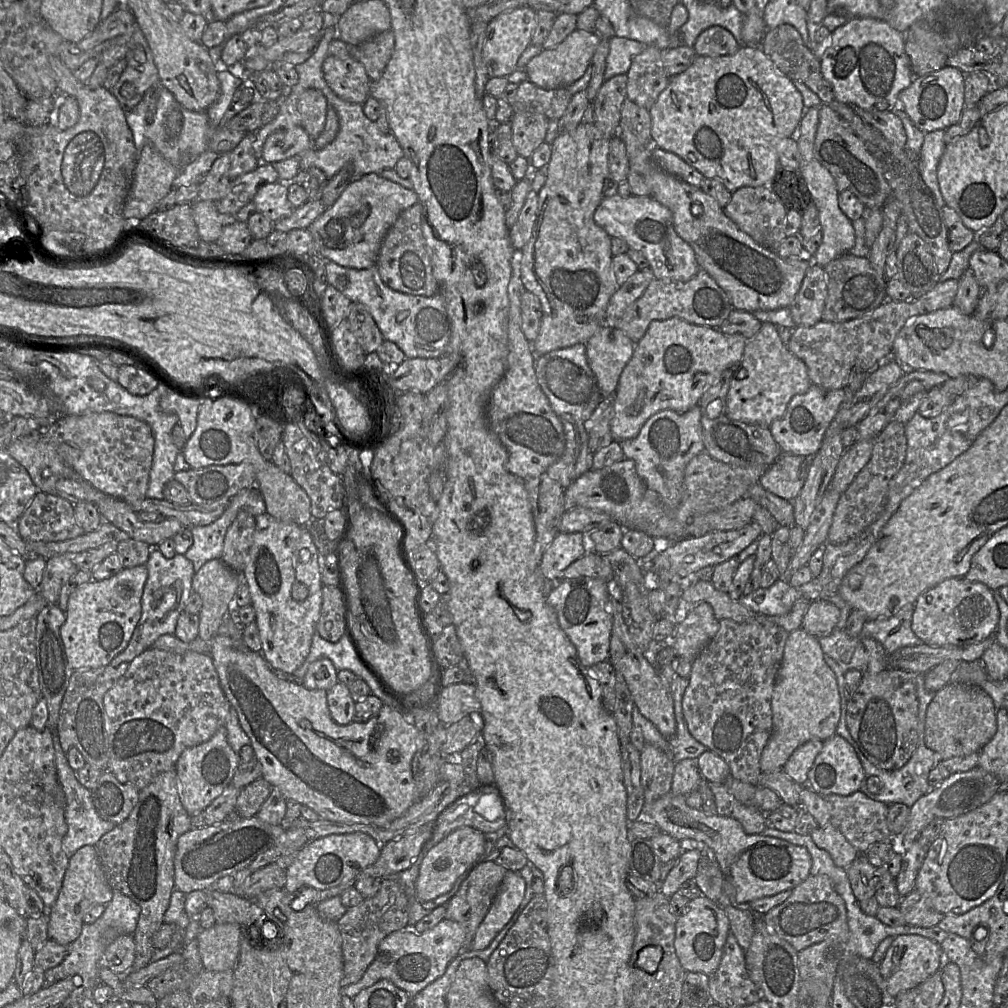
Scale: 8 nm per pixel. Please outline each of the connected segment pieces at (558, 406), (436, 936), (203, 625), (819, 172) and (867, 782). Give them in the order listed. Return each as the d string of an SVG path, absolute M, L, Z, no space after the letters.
M582 343L536 355L535 371L541 389L563 424L566 445L561 458L548 469L548 475L565 490L585 472L593 469L594 453L589 448L587 422L603 400L599 383L592 371Z
M447 918L424 932L415 931L414 926L393 932L380 942L377 956L362 979L342 989L342 996L353 999L362 990L386 979L414 997L444 974L449 963L464 949L465 944L464 927Z
M220 559L206 562L192 578L192 590L202 599L198 613L198 637L210 642L225 613L234 609L233 601L242 575L230 569Z
M819 107L806 109L799 126L798 148L801 155L799 172L804 177L811 193L820 218L822 242L812 261L821 267L826 267L832 260L849 253L855 245L855 233L852 221L845 215L839 206L839 191L829 171L815 156L815 137L819 124Z
M925 674L915 675L915 684L919 700L918 746L910 760L902 768L894 771L887 771L882 770L872 764L862 753L858 744L852 738L847 728L846 716L840 716L840 721L836 729L836 734L846 739L852 745L864 768L865 778L862 781L859 790L862 791L869 798L879 802L883 802L887 805L891 805L894 803L903 803L909 807L912 807L921 796L925 795L931 789L929 785L929 773L940 761L938 755L931 749L927 748L925 744L926 715L928 707L933 700L935 693L925 688L924 675Z

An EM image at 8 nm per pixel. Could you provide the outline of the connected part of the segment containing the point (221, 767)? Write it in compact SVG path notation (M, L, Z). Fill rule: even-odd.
M219 728L206 742L185 749L176 763L181 801L190 816L196 815L231 784L233 775L241 763L240 756L227 741L226 728Z

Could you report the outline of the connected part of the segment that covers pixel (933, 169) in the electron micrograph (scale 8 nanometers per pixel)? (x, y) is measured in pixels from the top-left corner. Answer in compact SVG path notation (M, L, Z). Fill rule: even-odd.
M936 130L925 133L921 152L918 157L918 169L923 181L934 194L940 207L947 206L939 188L937 169L945 150L945 131Z

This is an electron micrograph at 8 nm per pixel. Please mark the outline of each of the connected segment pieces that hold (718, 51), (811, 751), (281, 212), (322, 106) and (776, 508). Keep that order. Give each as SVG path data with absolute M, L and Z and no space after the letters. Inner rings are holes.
M712 26L698 36L693 48L698 56L727 56L735 54L740 45L728 30Z
M819 739L810 740L802 744L793 752L784 765L784 772L796 783L807 784L809 771L823 745L824 741Z
M278 181L261 188L253 198L256 210L272 222L292 214L295 208L288 200L288 187Z
M314 88L306 89L298 100L297 110L304 130L312 140L318 138L327 115L327 100L323 93Z
M760 482L748 488L743 498L749 498L769 510L779 526L796 525L792 503L766 490Z

